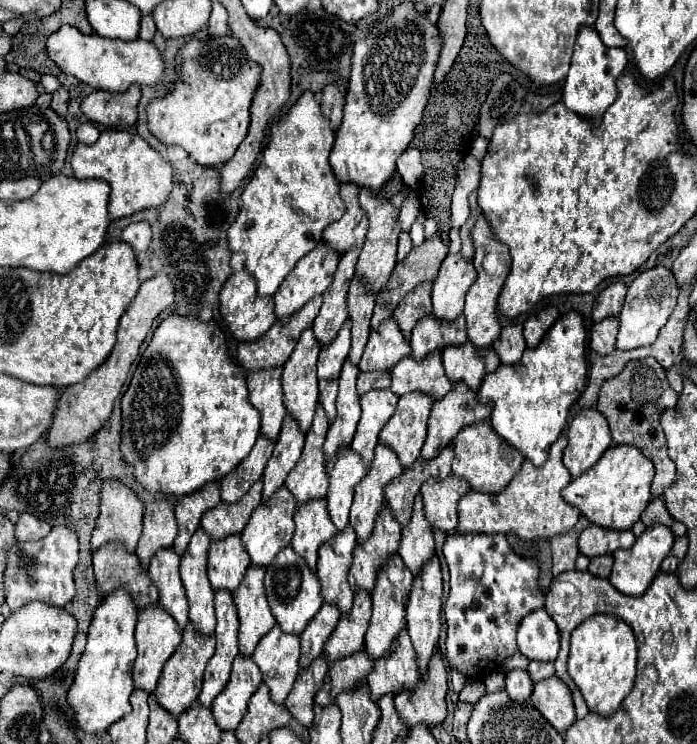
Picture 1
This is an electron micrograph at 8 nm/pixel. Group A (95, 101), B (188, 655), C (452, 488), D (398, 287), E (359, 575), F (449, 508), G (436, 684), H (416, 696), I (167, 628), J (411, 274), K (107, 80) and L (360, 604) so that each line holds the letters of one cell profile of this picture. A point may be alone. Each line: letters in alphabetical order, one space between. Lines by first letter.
A
B
C F
D J
E
G H
I
K
L

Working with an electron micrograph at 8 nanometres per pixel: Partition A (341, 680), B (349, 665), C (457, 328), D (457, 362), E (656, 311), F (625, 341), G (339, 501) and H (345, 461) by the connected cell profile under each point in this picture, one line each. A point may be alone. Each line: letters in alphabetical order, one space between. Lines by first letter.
A B
C
D
E F
G H

